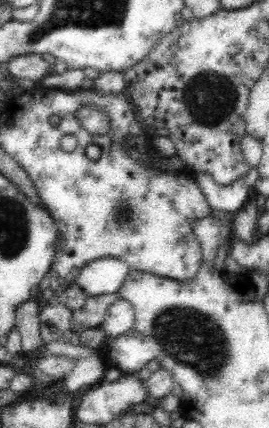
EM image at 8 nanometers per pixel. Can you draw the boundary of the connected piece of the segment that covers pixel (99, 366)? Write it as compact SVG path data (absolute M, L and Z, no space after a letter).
M66 331L58 341L46 344L44 347L49 355L62 355L76 361L75 368L63 379L64 392L79 391L84 386L97 385L103 379L108 366L102 362L97 350L86 347L81 343L74 346L66 338L72 331Z

